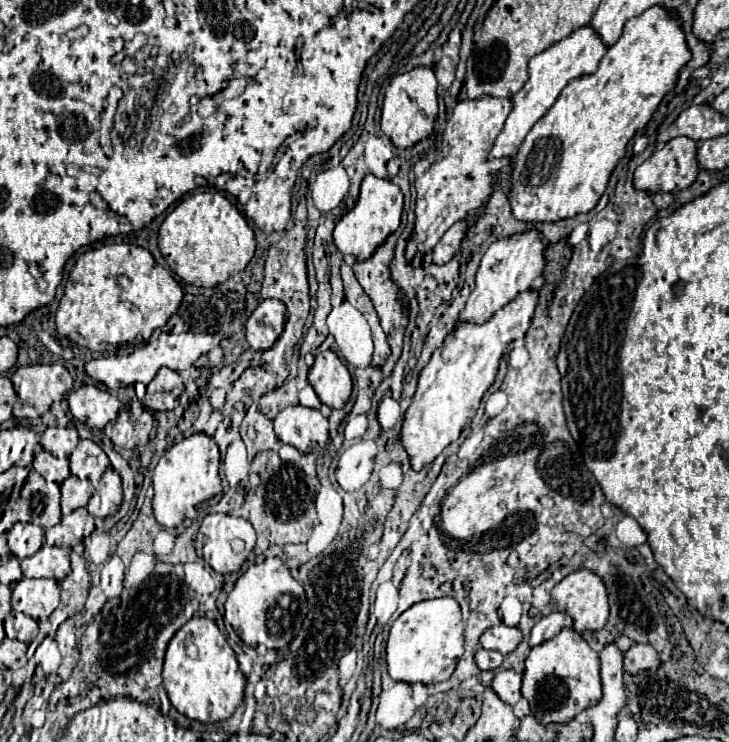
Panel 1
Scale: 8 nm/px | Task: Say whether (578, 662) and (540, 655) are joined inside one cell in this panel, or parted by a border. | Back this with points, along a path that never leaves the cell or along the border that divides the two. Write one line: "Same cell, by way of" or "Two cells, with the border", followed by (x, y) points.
Same cell, by way of (559, 652)

